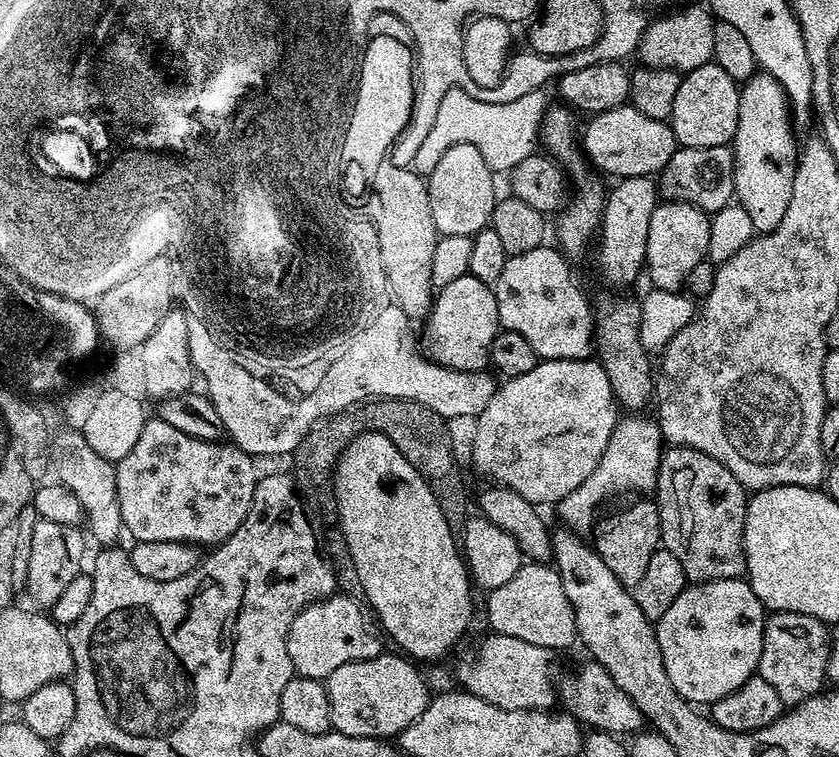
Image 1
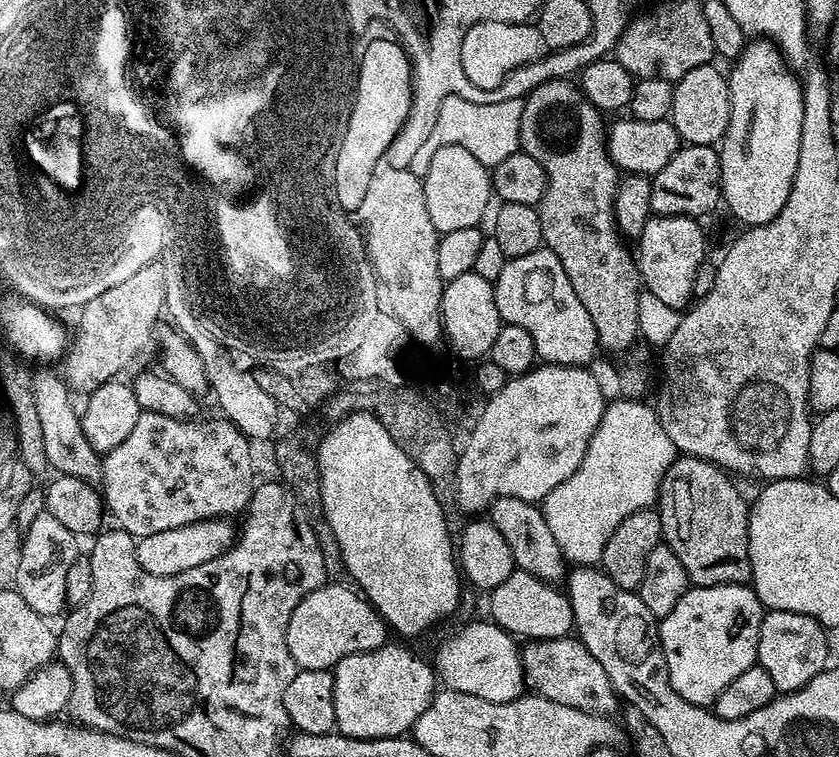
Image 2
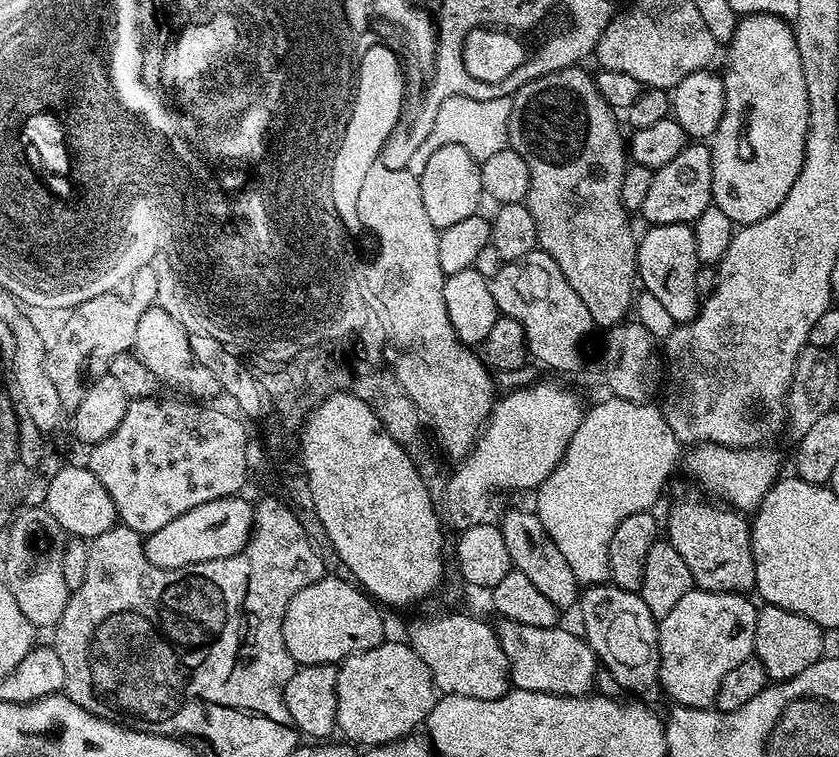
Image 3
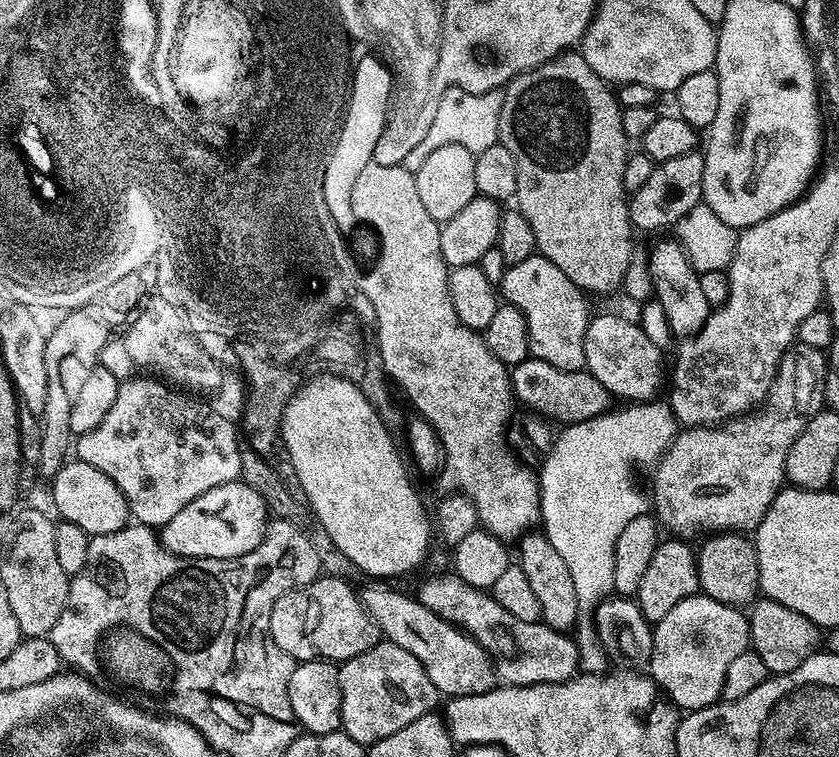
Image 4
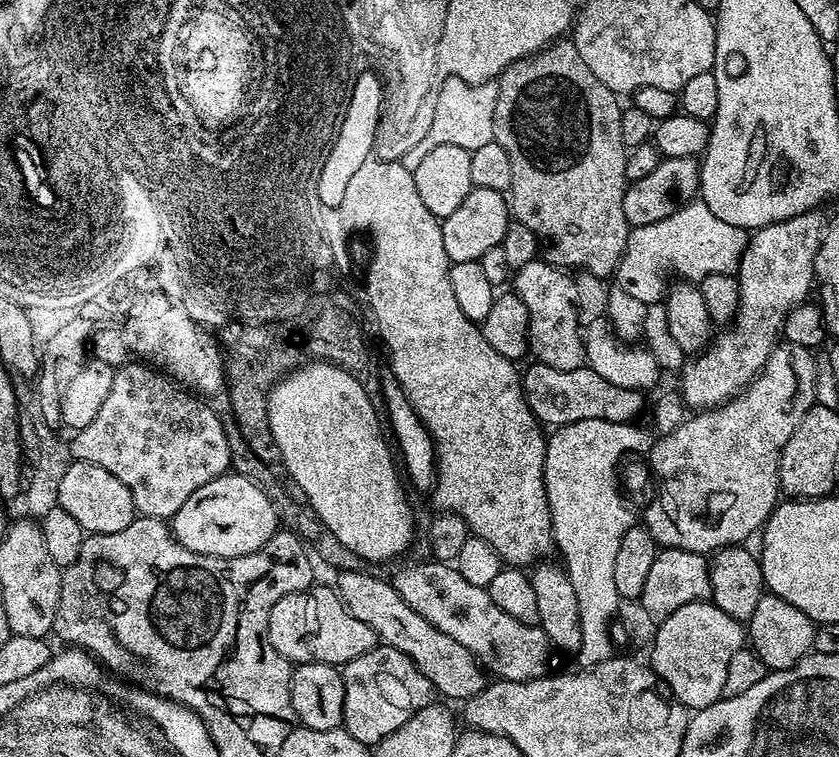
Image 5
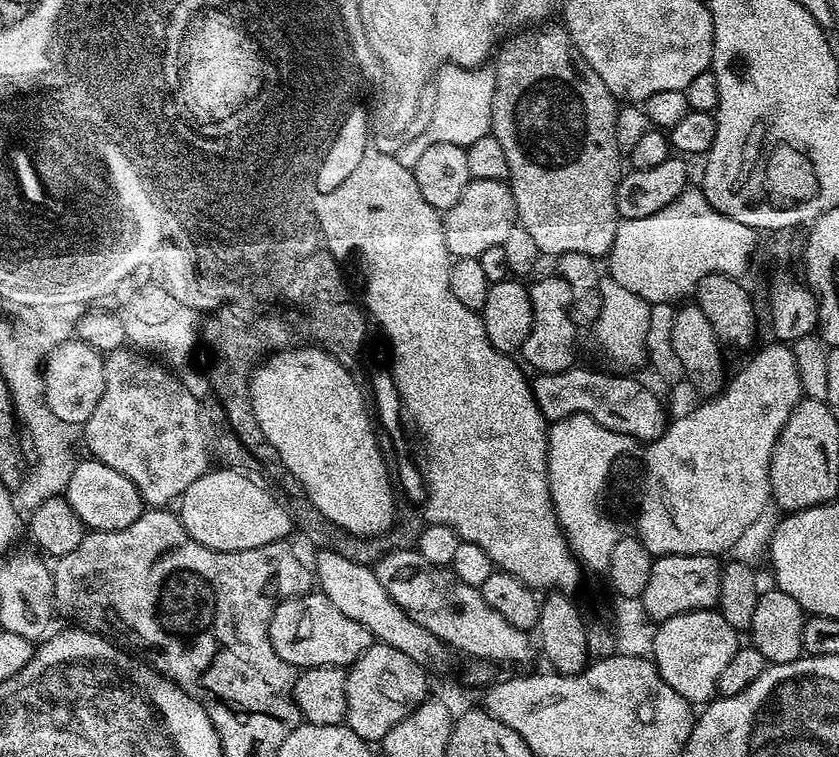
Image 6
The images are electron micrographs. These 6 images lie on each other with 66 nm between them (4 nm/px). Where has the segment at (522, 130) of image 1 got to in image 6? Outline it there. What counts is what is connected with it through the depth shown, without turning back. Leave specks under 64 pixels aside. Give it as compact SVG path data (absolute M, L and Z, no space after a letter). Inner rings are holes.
M445 64L437 72L435 78L436 95L434 99L433 118L418 134L418 138L407 142L402 150L395 154L396 161L402 166L412 169L418 162L422 150L426 146L434 146L434 142L450 142L454 146L469 148L478 138L489 135L492 130L492 98L494 96L495 71L488 66L467 66Z

